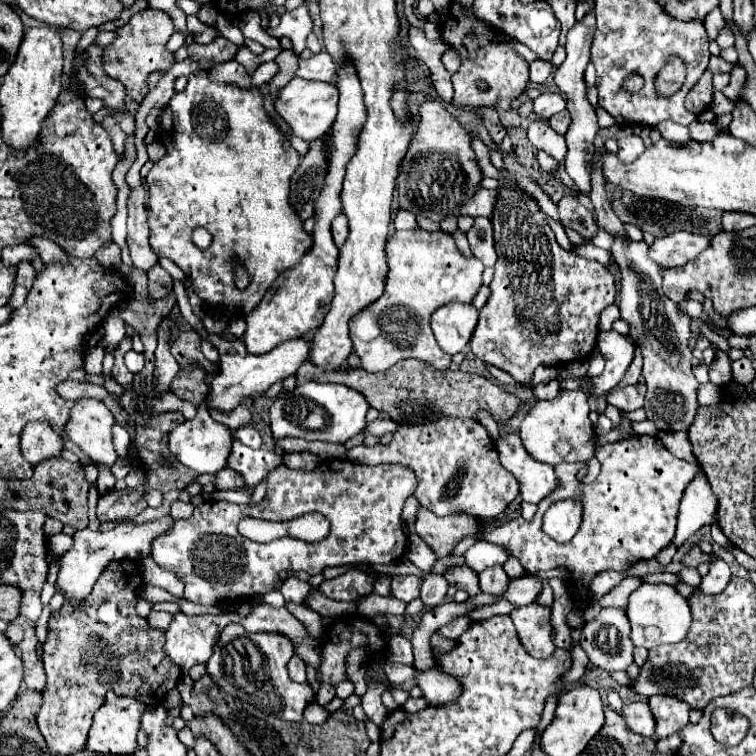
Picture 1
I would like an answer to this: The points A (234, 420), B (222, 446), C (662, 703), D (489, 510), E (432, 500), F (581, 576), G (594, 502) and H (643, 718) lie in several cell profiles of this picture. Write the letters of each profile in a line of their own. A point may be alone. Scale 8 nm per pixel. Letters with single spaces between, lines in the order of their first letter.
A
B
C
D E
F G
H

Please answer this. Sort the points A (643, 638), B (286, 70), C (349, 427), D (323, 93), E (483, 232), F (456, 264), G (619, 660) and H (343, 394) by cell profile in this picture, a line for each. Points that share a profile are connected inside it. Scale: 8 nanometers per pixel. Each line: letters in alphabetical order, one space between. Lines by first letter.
A
B
C H
D
E
F
G

